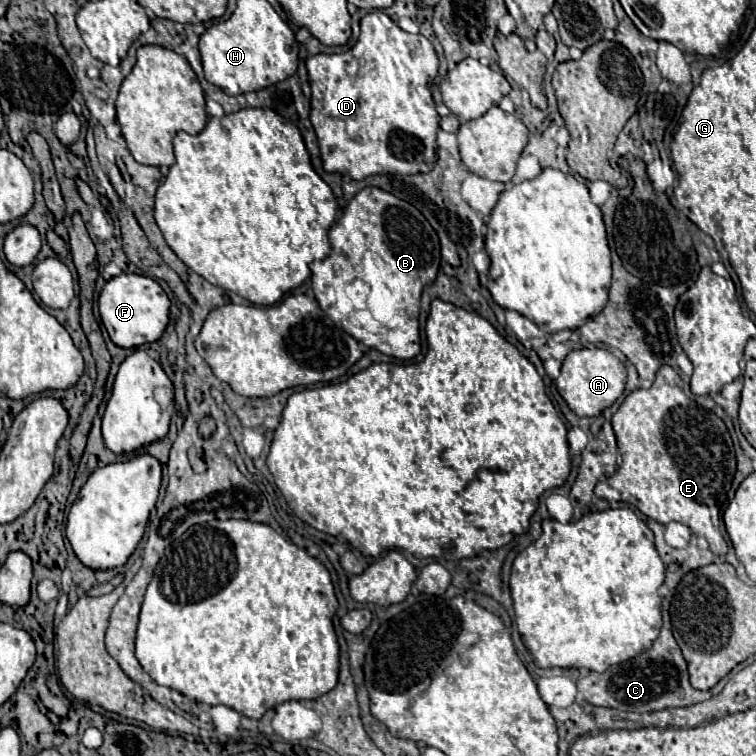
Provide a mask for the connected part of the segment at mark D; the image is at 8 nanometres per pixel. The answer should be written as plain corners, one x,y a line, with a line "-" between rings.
375,9
361,19
361,35
357,43
339,55
313,55
307,59
311,81
311,123
317,133
323,169
327,173
365,179
381,173
415,175
427,173
437,161
437,129
439,115
429,85
437,75
439,59
423,35
405,33
383,11

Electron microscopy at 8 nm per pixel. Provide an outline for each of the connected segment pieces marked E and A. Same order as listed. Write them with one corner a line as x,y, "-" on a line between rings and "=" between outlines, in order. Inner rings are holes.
663,365
663,367
657,371
657,379
655,379
655,383
653,383
649,389
635,389
633,393
629,393
629,395
625,397
625,401
619,405
617,413
613,415
613,431
615,431
617,447
619,447
619,453
621,453
623,461
621,461
621,465
619,465
619,469
615,471
613,477
609,477
607,481
601,481
601,483
595,485
595,495
601,497
601,499
607,499
607,501
623,501
623,503
629,503
629,505
637,507
645,517
655,519
655,521
659,521
659,523
663,523
663,525
665,525
665,523
671,523
671,521
679,521
679,523
687,525
687,527
693,531
693,535
705,537
705,539
709,541
711,553
723,557
723,555
727,553
729,547
727,547
727,543
725,543
725,539
723,539
723,535
721,535
721,531
719,531
719,521
715,519
713,511
709,509
709,501
719,499
719,497
717,497
717,495
719,495
719,489
723,491
723,487
719,487
719,485
731,485
731,481
733,481
733,475
735,475
735,449
733,449
733,441
731,441
731,437
729,437
729,431
727,431
725,423
723,423
719,417
715,417
711,411
701,409
693,399
689,399
689,397
683,393
683,389
681,389
679,385
681,385
681,377
673,371
673,367
=
583,347
577,351
571,351
563,365
561,365
561,375
557,377
555,385
559,395
565,399
569,409
579,415
579,417
595,417
603,409
611,407
625,389
625,367
615,359
607,349
599,347

